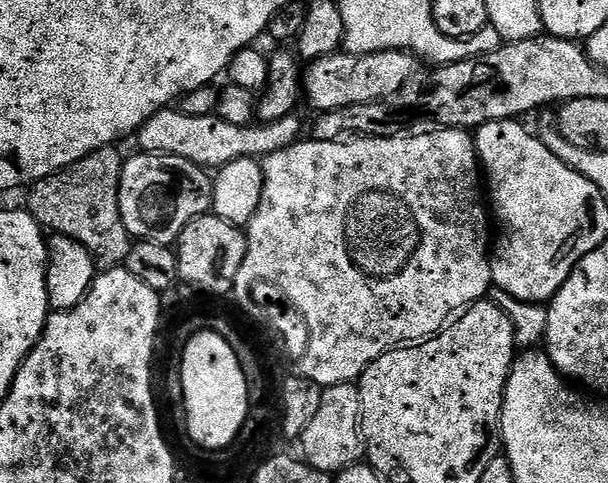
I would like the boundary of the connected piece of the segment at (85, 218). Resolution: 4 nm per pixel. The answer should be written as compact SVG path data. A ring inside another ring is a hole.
M110 147L95 151L58 173L32 182L27 189L28 213L46 230L83 243L98 266L105 269L124 266L134 246L119 211L119 183L125 166L125 157L119 150Z

